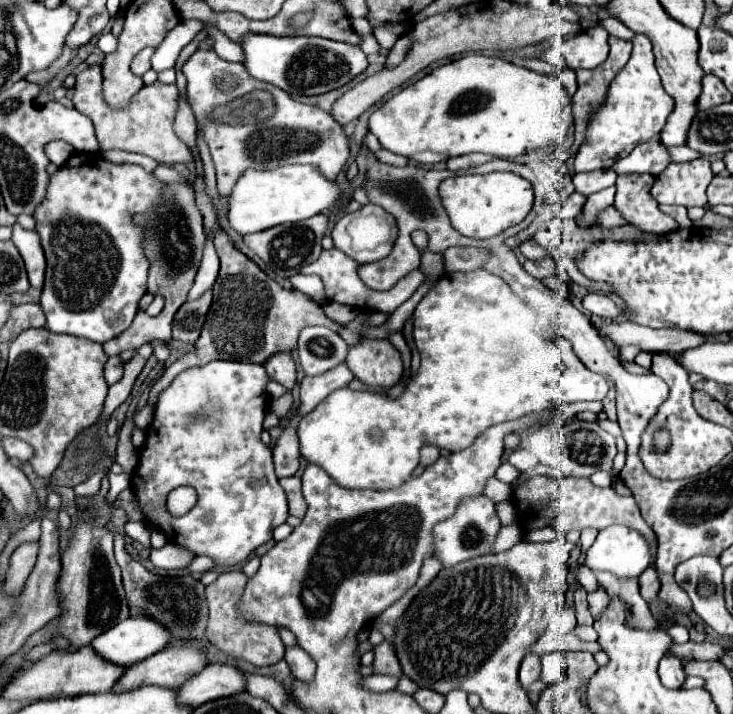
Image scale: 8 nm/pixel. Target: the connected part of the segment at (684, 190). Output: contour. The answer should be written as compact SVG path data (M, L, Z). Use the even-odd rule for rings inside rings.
M708 158L680 164L672 162L660 176L656 176L652 196L656 198L656 202L682 204L686 208L704 206L708 202L706 188L712 178L714 172L710 174Z

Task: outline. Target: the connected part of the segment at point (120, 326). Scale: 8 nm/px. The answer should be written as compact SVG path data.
M76 152L66 164L50 174L46 196L32 214L48 264L40 306L46 314L46 328L50 332L74 334L104 344L132 324L138 302L146 294L146 274L150 268L150 262L142 252L146 230L134 226L132 214L154 212L164 196L164 188L166 184L142 166L114 164L104 160L100 152Z

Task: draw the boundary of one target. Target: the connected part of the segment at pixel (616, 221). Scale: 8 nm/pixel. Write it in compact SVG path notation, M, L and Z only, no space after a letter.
M610 206L610 208L600 216L598 224L600 224L600 226L620 226L620 224L626 224L626 222L624 222L622 216L614 210L614 206Z

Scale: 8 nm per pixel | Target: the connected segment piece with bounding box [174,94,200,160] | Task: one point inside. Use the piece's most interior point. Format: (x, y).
(184, 126)

